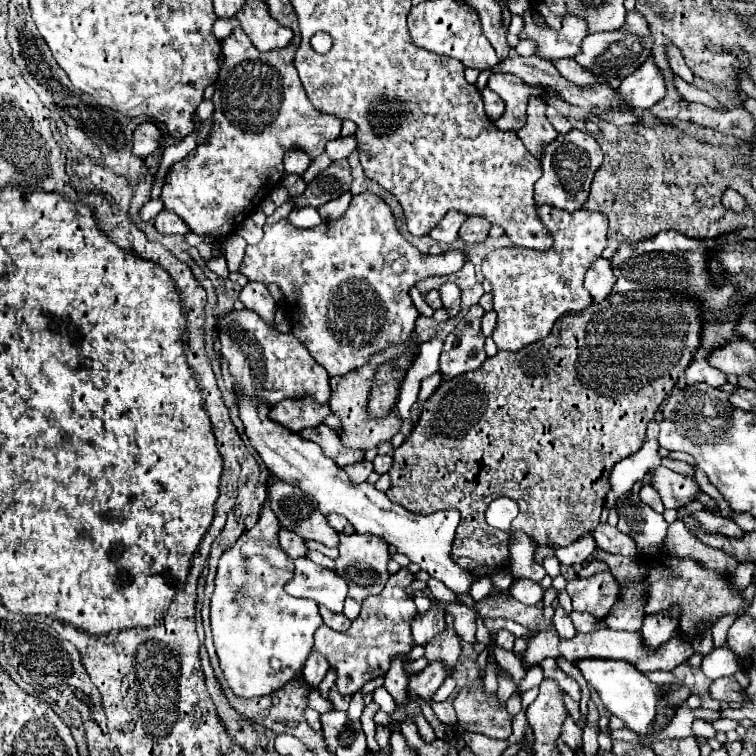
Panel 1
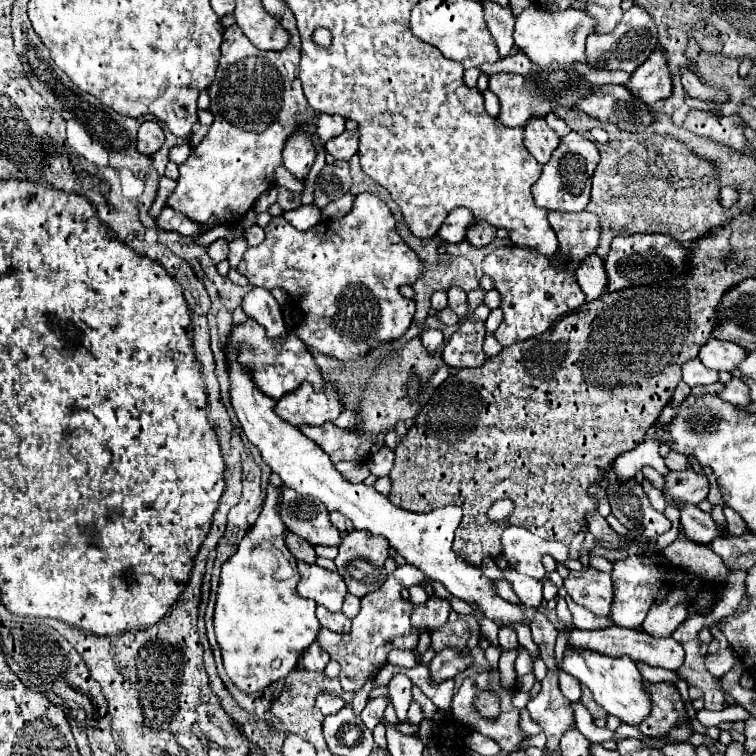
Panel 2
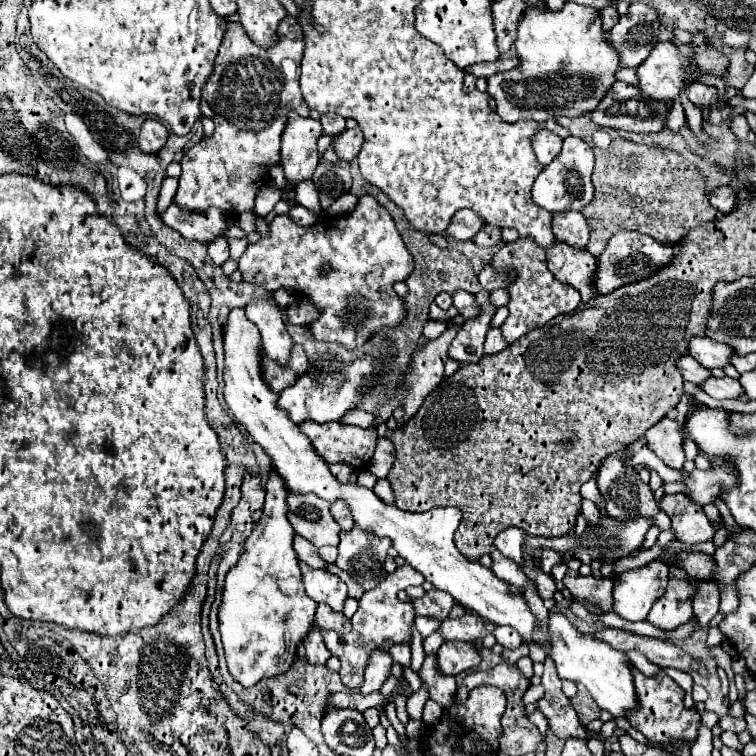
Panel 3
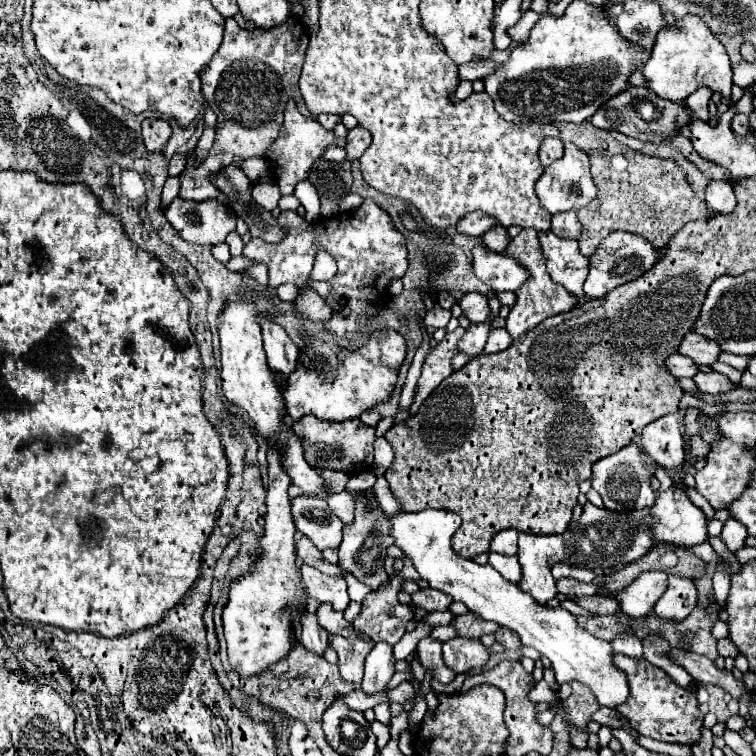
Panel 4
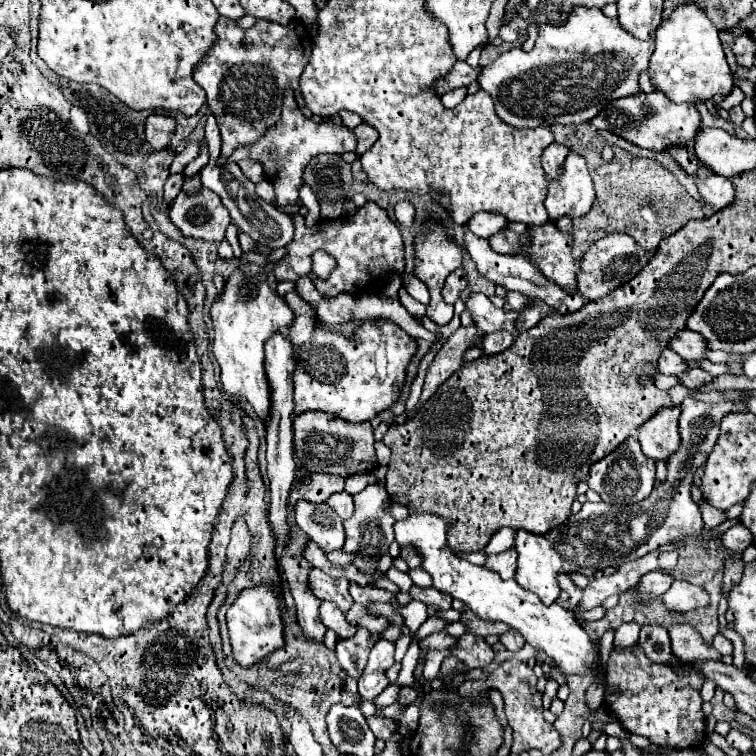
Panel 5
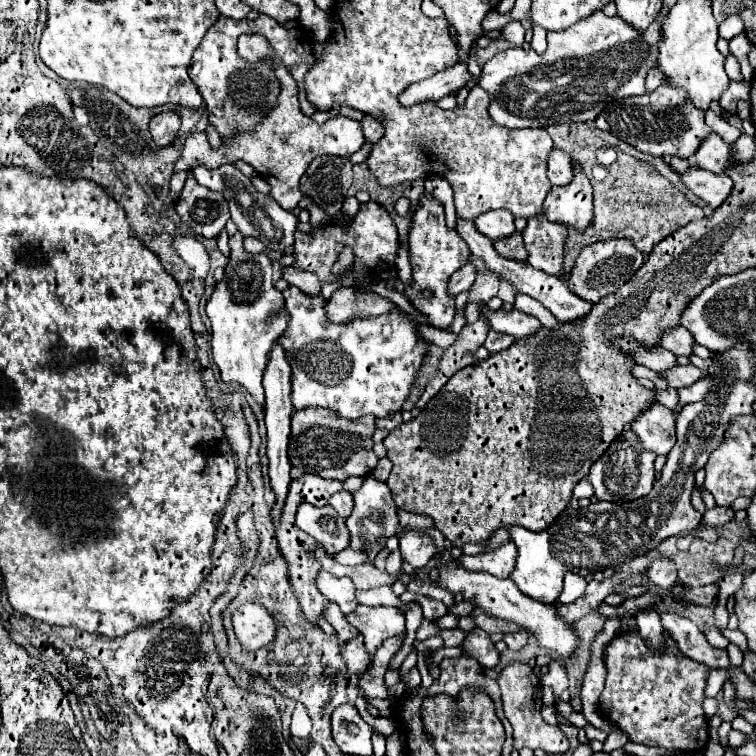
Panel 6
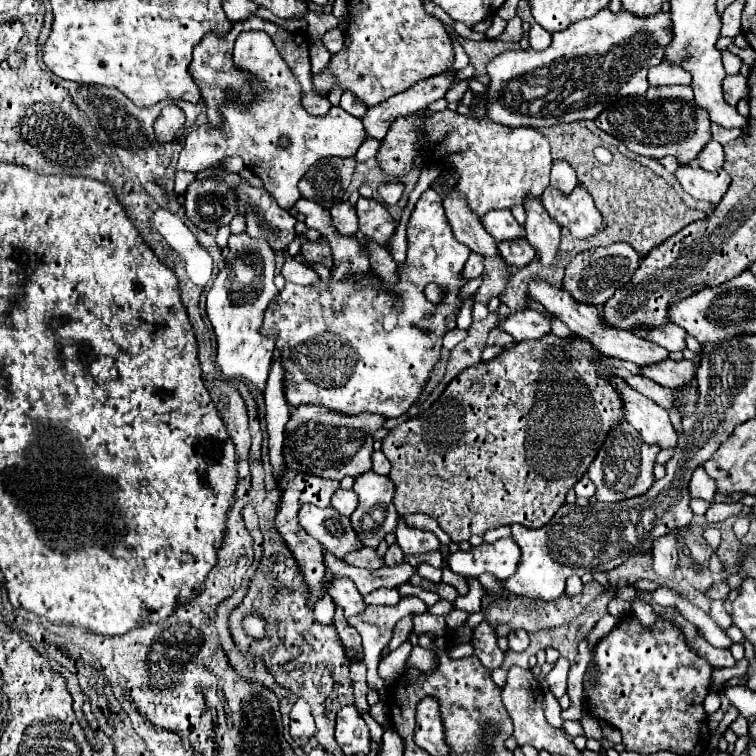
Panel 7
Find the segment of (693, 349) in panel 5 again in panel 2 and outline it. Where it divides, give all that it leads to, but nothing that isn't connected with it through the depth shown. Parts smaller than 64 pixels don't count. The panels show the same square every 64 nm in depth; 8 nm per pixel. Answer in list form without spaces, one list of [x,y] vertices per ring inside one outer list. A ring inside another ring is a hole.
[[[710,338],[700,348],[698,358],[702,360],[702,364],[706,368],[712,368],[712,370],[718,370],[718,372],[722,372],[722,370],[732,372],[732,370],[738,370],[740,368],[740,364],[746,360],[748,354],[750,352],[746,348],[740,348],[738,344]]]

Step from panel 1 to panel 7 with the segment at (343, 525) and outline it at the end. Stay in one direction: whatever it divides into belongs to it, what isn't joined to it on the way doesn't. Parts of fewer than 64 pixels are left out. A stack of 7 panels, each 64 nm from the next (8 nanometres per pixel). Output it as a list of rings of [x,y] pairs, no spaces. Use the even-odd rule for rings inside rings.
[[[336,490],[332,496],[332,508],[336,508],[340,514],[350,516],[358,506],[358,496],[352,490]]]

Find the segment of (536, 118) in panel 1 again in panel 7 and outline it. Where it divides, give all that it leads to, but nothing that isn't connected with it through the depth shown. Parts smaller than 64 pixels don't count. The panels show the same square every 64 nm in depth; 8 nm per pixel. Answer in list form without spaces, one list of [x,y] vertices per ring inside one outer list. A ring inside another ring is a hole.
[[[554,160],[552,170],[550,170],[550,186],[560,188],[564,194],[572,192],[574,186],[578,184],[576,172],[570,164],[564,164],[564,160]]]

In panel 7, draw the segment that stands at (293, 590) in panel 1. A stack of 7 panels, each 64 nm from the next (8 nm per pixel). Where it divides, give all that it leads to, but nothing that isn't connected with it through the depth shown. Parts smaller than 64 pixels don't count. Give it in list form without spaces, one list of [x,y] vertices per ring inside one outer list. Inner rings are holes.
[[[332,578],[332,582],[328,584],[328,594],[334,600],[334,604],[344,610],[346,618],[354,616],[354,614],[360,614],[366,606],[362,602],[362,596],[360,596],[358,588],[348,578]]]

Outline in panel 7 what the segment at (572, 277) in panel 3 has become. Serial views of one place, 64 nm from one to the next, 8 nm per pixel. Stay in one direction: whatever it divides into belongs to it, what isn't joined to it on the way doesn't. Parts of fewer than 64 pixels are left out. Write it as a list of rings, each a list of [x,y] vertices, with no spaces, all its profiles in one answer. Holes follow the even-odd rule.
[[[530,198],[526,202],[526,240],[536,248],[536,260],[542,266],[552,266],[554,258],[560,250],[560,224],[556,224],[548,212],[544,210],[542,202],[536,198]]]

